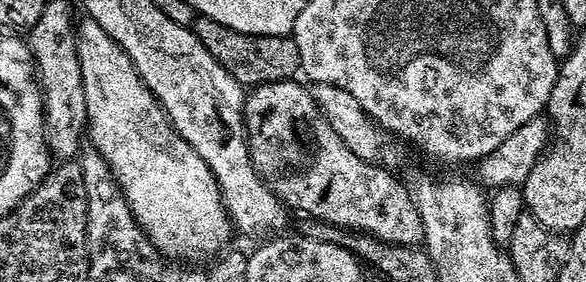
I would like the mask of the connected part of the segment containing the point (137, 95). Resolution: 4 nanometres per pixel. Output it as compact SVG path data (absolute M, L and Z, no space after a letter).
M86 16L81 19L76 26L76 35L84 103L88 109L86 134L91 147L106 160L110 172L128 200L134 220L143 228L144 235L151 240L159 254L169 260L207 259L219 254L229 245L228 237L234 234L234 227L224 201L218 196L219 188L214 180L214 172L208 171L206 160L202 160L202 156L198 156L198 152L194 152L194 148L190 148L190 144L184 142L179 132L172 127L158 100L153 98L150 88L146 88L146 84L139 78L130 56L126 56L126 52L98 23Z

